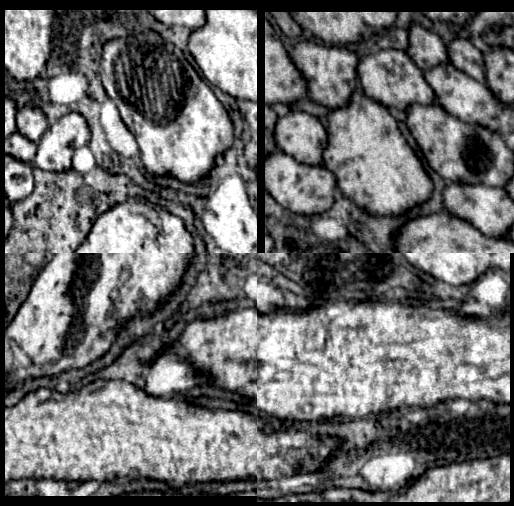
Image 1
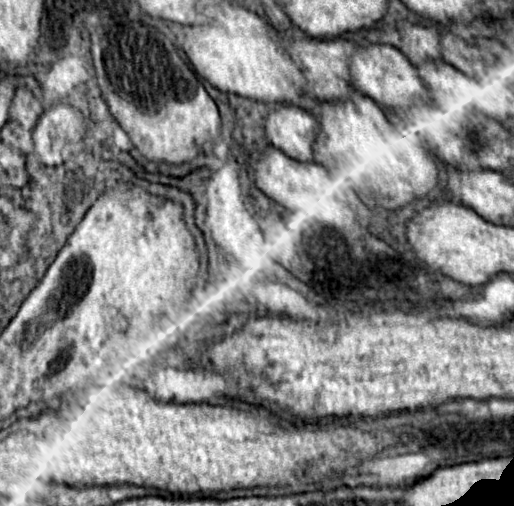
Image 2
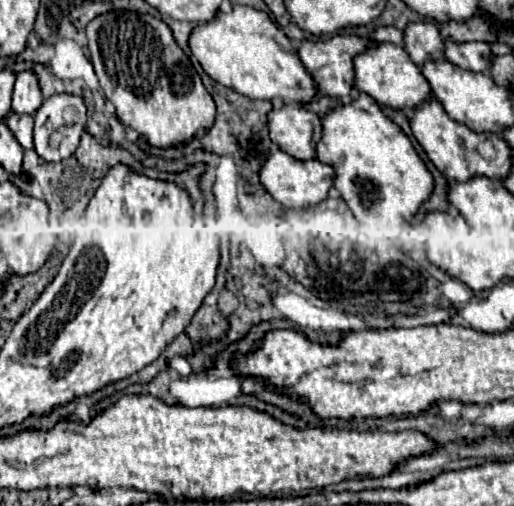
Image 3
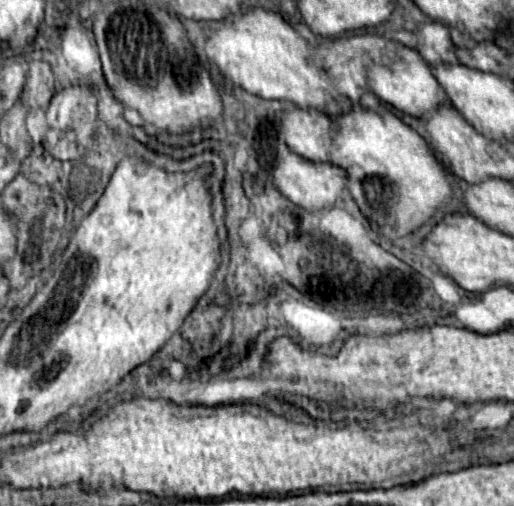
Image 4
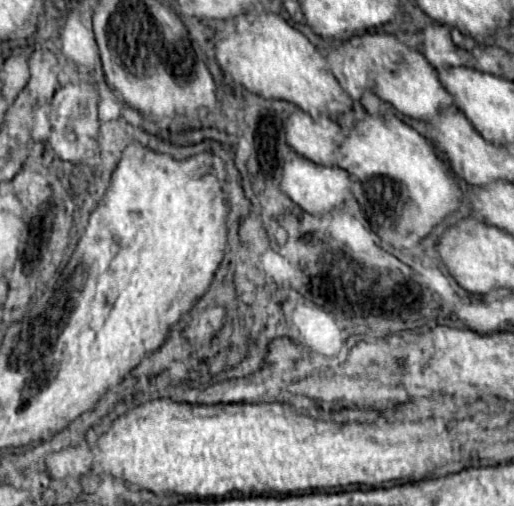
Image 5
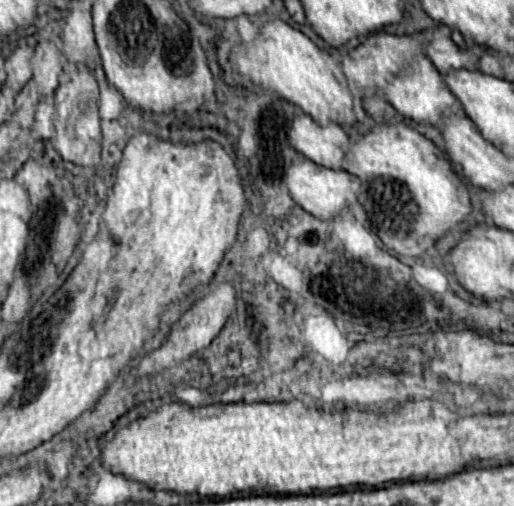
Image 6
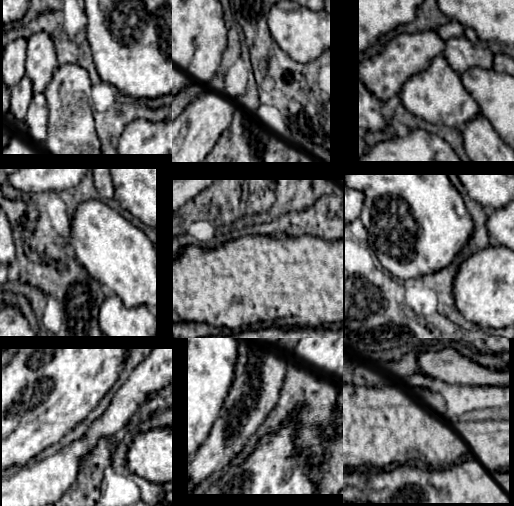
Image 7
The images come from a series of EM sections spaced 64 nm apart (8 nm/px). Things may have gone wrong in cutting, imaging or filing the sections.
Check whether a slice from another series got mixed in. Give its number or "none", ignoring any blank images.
none

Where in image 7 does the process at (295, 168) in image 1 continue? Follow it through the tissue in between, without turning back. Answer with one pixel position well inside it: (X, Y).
(304, 35)

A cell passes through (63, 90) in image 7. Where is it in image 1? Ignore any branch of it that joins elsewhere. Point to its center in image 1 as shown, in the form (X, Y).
(55, 151)

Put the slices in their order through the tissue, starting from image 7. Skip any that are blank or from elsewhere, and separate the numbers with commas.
7, 6, 5, 4, 3, 2, 1

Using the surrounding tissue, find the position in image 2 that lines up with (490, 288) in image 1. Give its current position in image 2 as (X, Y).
(500, 288)

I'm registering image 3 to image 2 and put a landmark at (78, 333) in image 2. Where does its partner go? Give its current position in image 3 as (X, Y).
(91, 328)

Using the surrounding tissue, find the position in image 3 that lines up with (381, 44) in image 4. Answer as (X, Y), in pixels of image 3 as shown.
(373, 44)

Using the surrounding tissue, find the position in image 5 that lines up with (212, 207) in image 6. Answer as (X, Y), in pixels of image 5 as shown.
(212, 207)

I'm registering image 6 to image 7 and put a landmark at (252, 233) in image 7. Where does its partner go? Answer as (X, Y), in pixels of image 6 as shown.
(244, 399)

